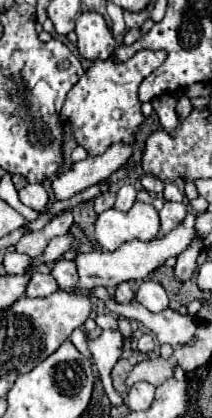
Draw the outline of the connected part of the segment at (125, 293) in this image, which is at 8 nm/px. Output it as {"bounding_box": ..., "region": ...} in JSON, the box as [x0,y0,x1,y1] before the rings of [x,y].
{"bounding_box":[115,281,135,303],"region":[[[123,281],[123,283],[117,285],[115,299],[117,299],[119,303],[129,303],[131,299],[135,299],[135,293],[133,293],[133,289],[131,289],[131,285],[129,285],[127,281]]]}

